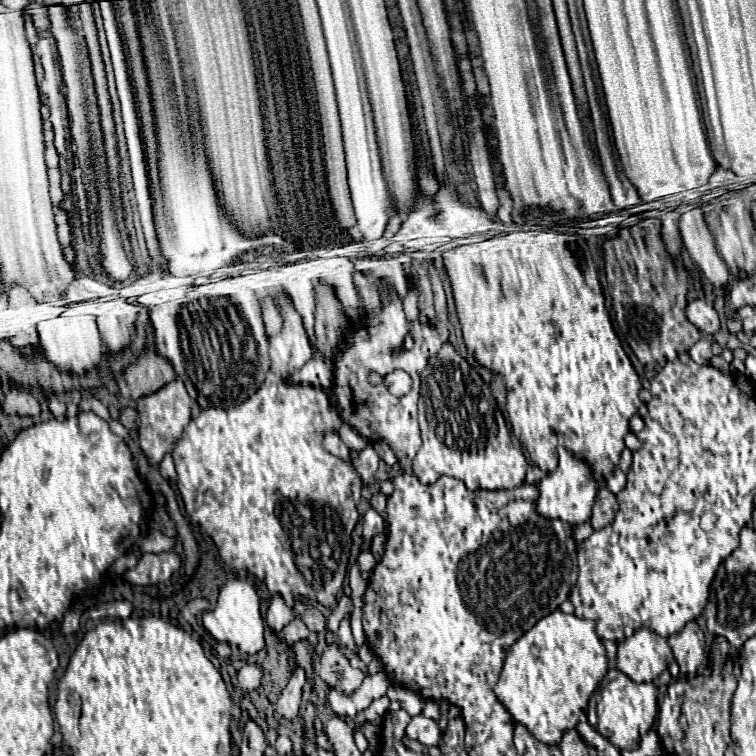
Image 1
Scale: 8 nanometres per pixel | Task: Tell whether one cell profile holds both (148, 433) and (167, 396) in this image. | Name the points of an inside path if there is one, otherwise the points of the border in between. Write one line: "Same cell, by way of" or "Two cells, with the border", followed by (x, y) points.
Same cell, by way of (164, 425)

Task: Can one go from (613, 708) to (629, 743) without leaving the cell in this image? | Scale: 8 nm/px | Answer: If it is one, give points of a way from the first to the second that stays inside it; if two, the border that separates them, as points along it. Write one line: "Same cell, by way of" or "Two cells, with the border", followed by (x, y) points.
Same cell, by way of (615, 725)

